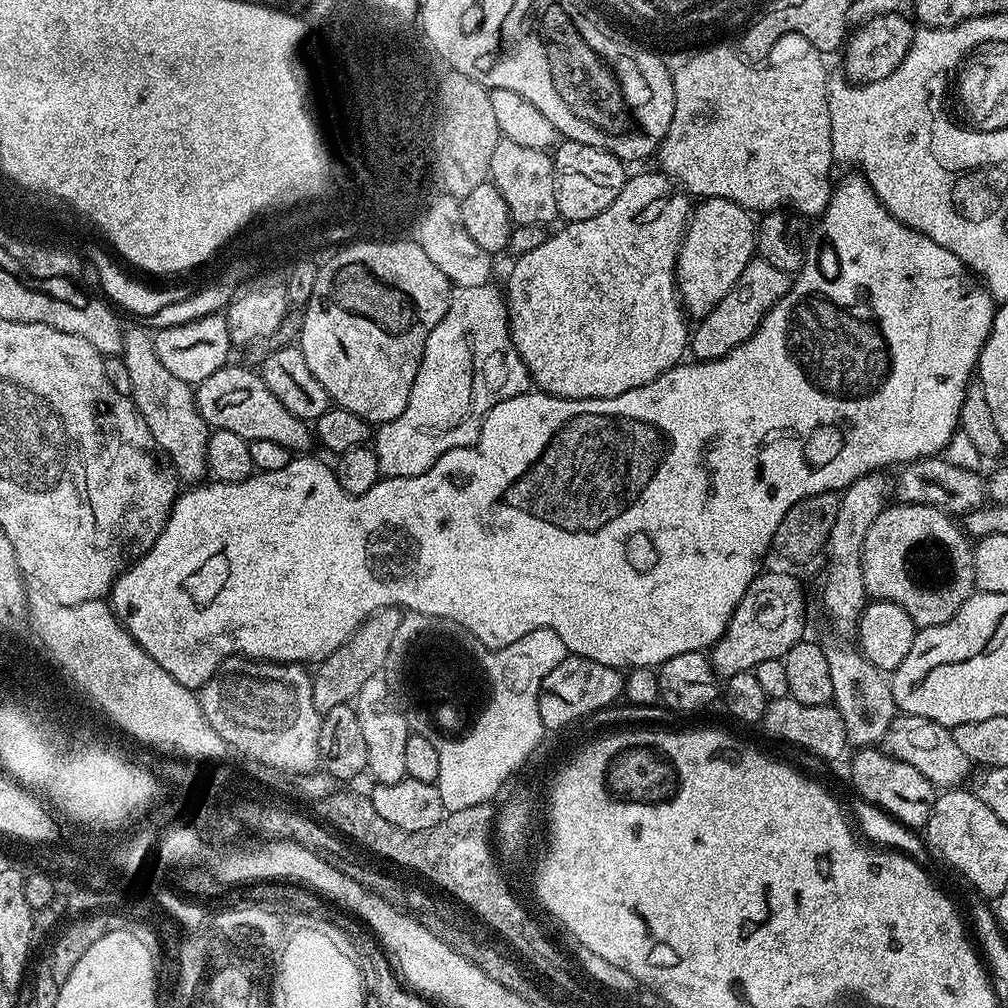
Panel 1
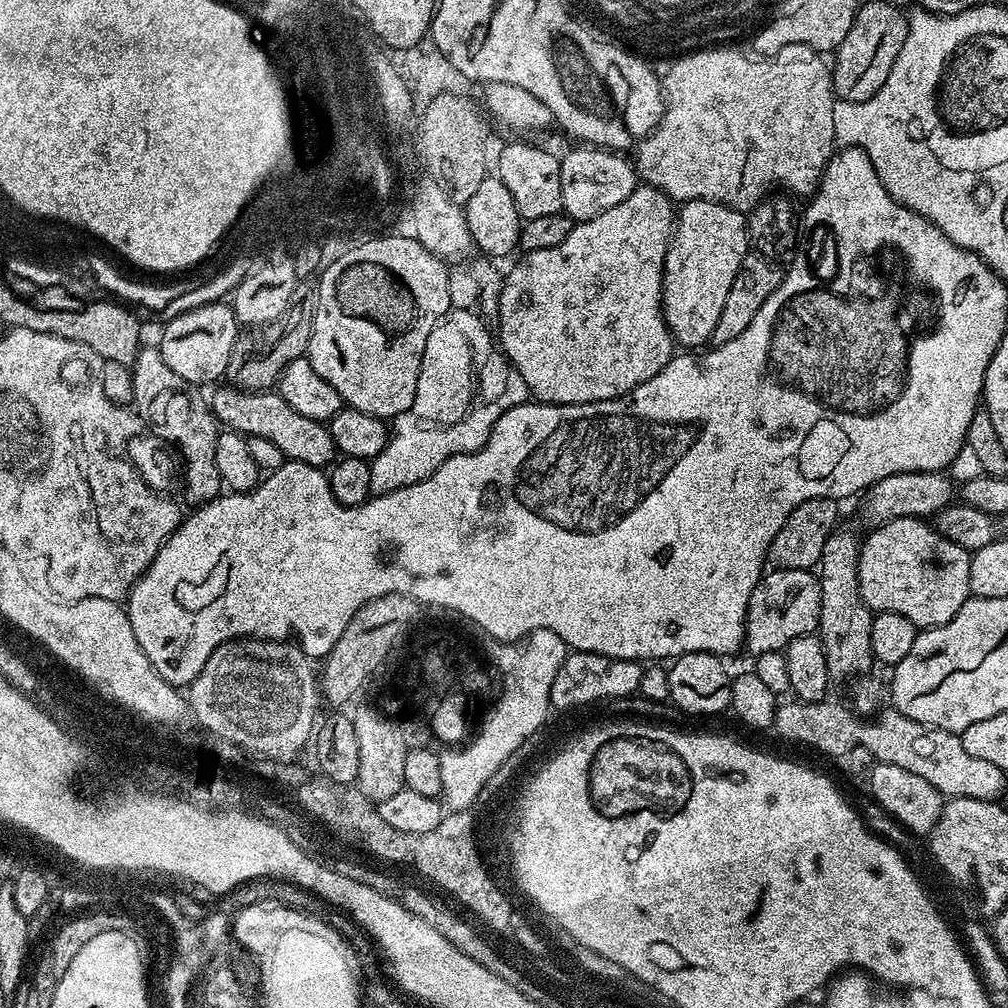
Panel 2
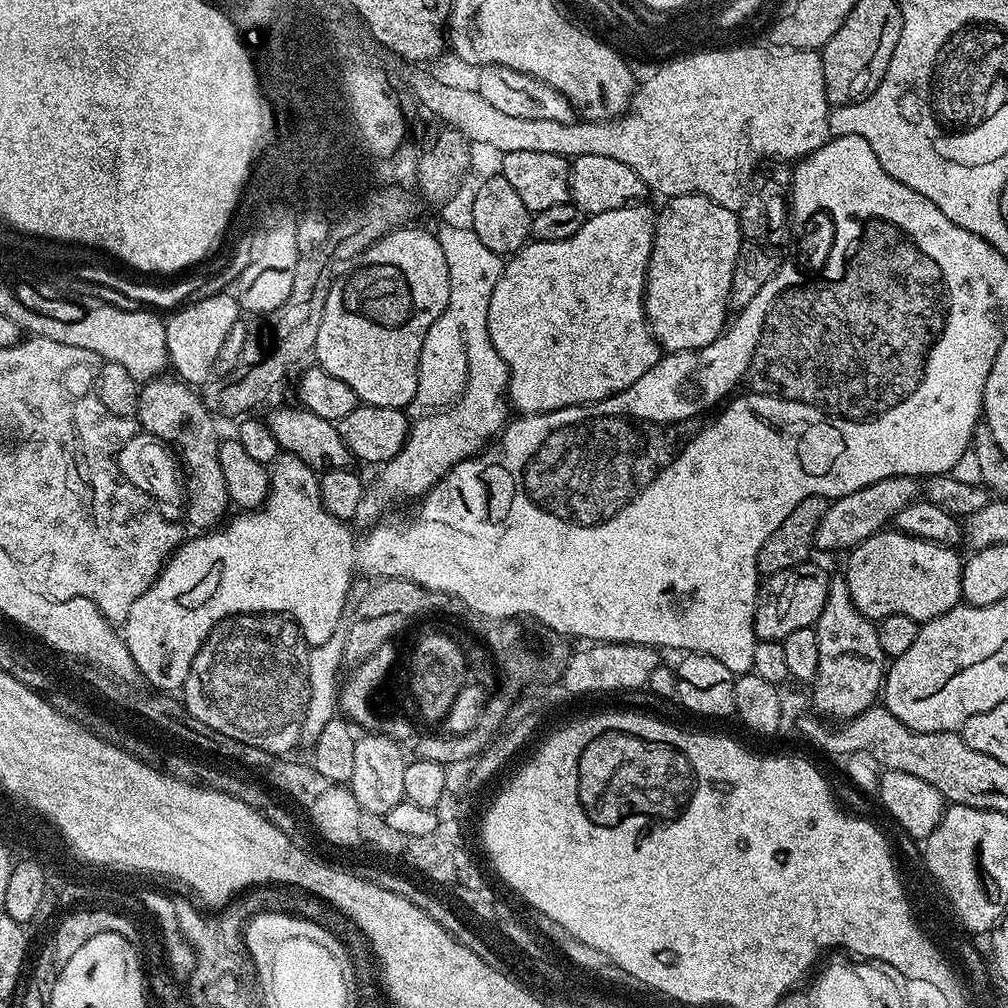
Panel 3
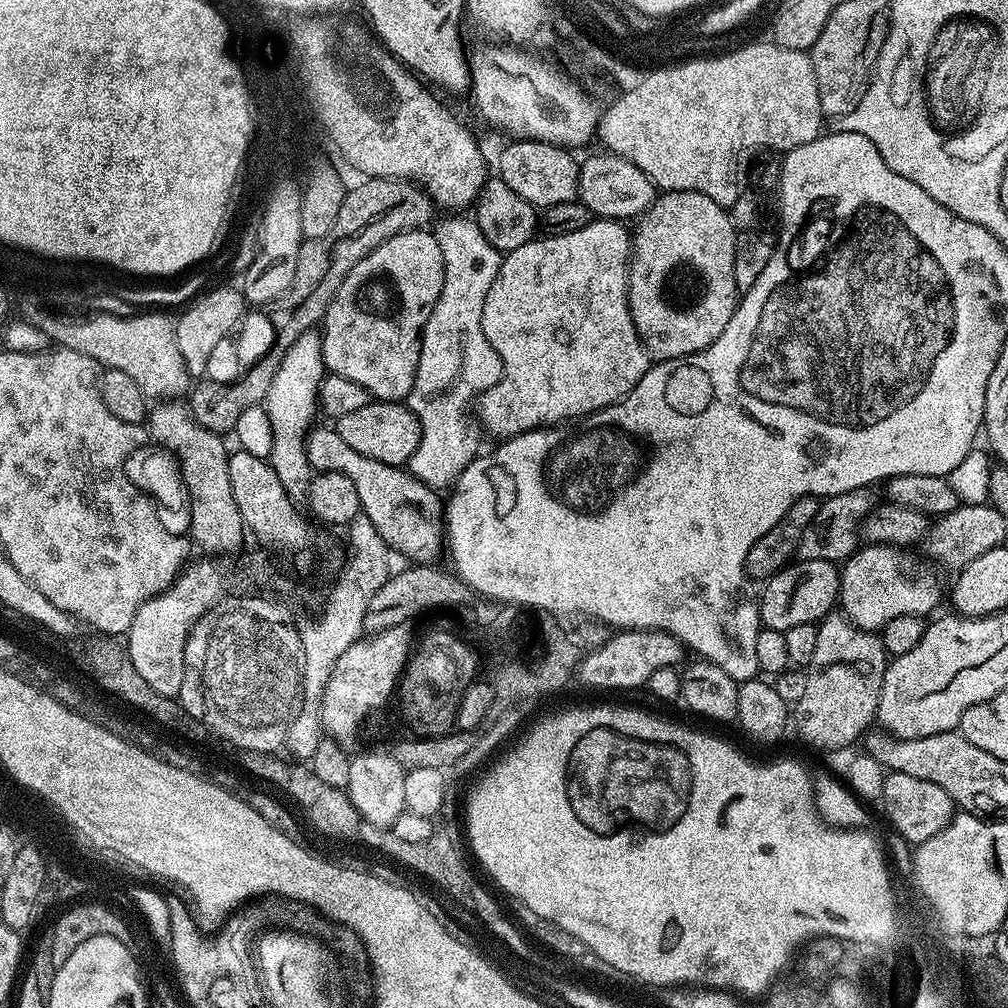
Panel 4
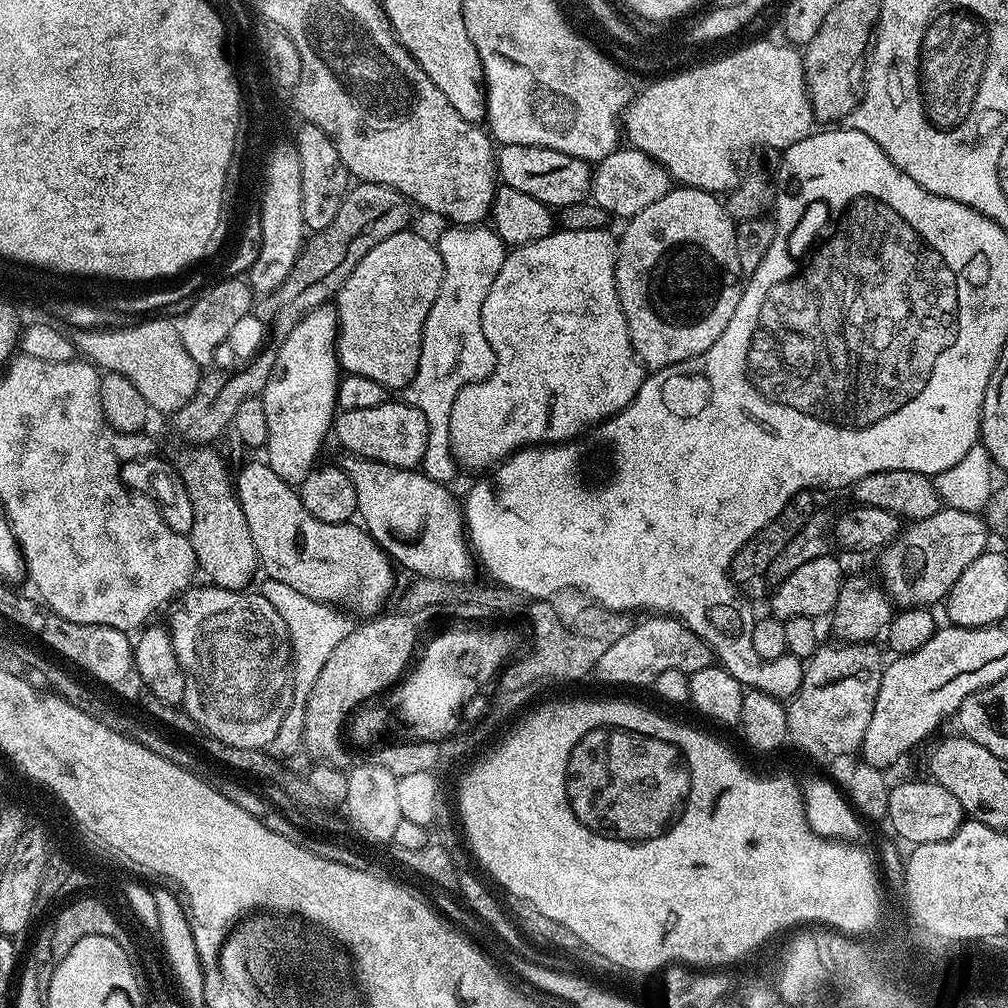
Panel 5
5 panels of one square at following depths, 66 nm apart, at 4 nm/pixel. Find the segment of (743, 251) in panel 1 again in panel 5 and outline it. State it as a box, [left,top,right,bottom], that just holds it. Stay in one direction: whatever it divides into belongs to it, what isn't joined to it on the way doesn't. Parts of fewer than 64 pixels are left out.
[616,186,742,369]

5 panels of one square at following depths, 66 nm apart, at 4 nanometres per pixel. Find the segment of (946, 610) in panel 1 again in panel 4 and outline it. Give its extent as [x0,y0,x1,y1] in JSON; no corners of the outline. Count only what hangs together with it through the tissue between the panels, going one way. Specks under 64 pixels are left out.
[838,543,946,633]

